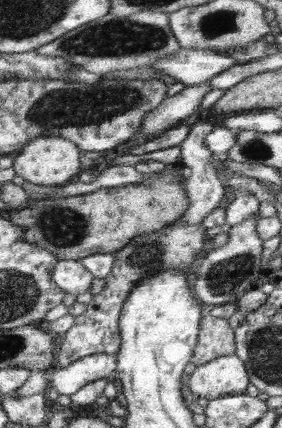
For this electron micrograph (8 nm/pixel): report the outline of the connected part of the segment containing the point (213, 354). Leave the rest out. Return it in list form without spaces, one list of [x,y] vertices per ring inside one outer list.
[[[212,317],[203,318],[192,364],[204,366],[220,357],[235,355],[237,351],[235,330],[230,327],[228,319]]]

